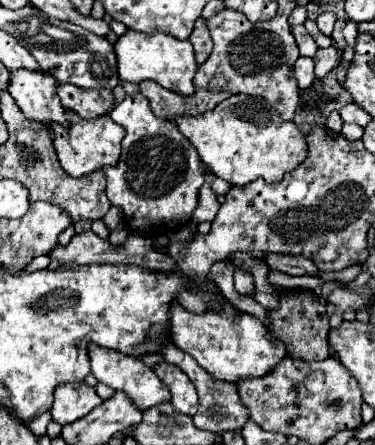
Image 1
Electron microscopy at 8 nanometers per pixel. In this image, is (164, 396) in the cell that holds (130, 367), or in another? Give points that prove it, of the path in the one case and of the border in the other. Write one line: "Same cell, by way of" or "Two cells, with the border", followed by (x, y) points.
Same cell, by way of (145, 382)

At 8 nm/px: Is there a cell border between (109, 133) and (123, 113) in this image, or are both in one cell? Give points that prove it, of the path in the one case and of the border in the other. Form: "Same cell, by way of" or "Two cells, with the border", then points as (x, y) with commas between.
Two cells, with the border (103, 169), (106, 166), (116, 165), (116, 162), (119, 162), (121, 141), (125, 136), (124, 128), (117, 125), (110, 118), (109, 114)

